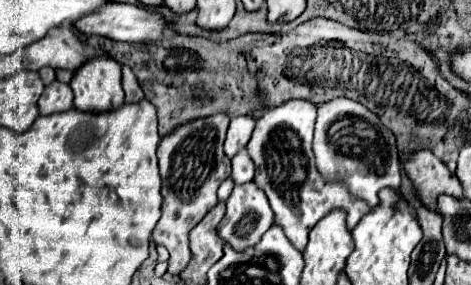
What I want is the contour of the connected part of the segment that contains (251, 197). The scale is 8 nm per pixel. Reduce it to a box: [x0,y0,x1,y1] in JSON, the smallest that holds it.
[219,183,273,251]

